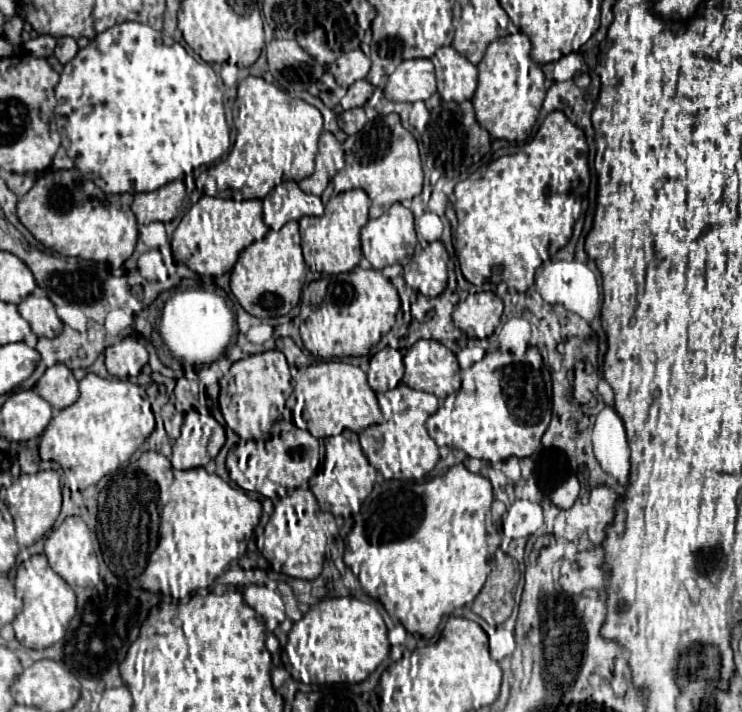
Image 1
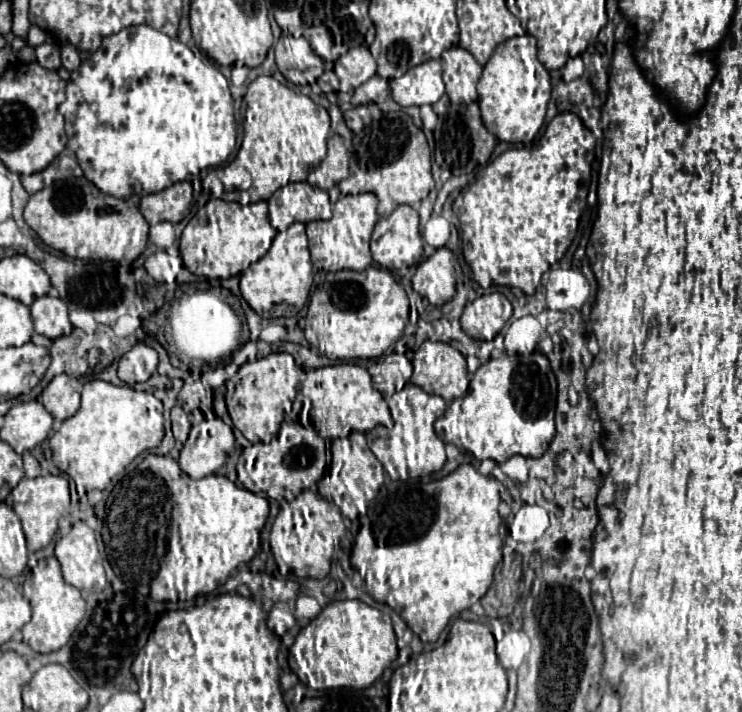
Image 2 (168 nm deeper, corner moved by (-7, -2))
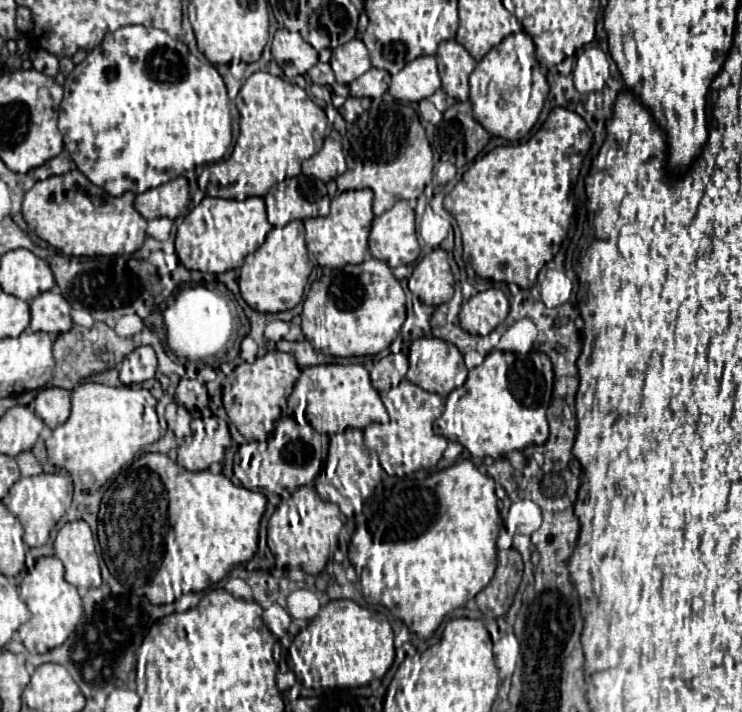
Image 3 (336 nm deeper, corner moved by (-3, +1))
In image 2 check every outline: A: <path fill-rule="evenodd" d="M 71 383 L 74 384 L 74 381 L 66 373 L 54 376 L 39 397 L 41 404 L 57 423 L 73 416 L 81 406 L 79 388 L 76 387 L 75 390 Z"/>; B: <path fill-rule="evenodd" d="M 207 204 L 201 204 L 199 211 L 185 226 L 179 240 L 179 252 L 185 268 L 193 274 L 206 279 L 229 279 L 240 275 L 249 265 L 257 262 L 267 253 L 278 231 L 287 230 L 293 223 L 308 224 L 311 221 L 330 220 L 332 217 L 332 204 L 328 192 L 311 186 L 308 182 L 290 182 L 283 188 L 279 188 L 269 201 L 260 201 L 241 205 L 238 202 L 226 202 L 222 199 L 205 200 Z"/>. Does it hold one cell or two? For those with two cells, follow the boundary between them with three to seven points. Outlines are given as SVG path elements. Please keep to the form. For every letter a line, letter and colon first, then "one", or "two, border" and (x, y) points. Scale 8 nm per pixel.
A: one
B: two, border (268, 201), (267, 213), (269, 222), (278, 230)

